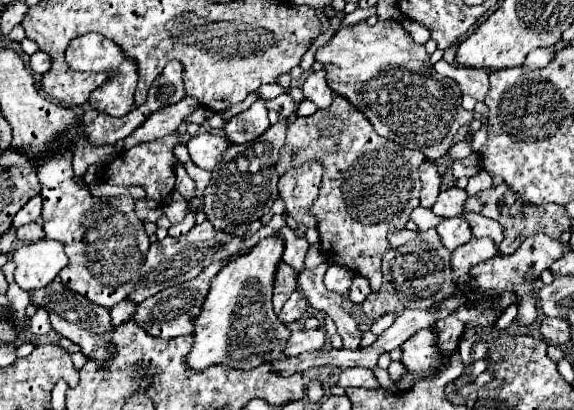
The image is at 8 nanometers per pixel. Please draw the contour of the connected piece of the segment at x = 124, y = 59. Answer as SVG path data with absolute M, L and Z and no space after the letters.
M89 33L89 35L83 35L79 39L73 39L71 45L67 47L65 59L67 59L67 65L73 71L103 71L103 73L109 73L109 81L103 83L101 87L97 87L89 95L91 107L95 107L95 109L99 109L107 115L113 115L113 117L123 117L133 109L133 103L135 103L133 93L137 89L137 79L139 79L137 67L135 67L137 63L133 59L129 59L111 39L97 35L97 33Z

